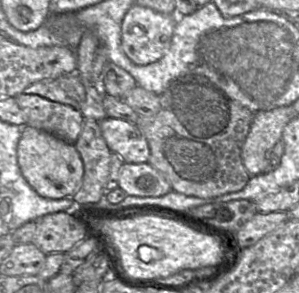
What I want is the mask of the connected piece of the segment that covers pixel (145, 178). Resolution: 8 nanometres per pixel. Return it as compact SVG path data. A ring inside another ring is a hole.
M148 162L124 163L119 188L127 195L137 197L161 197L172 191L168 180Z

